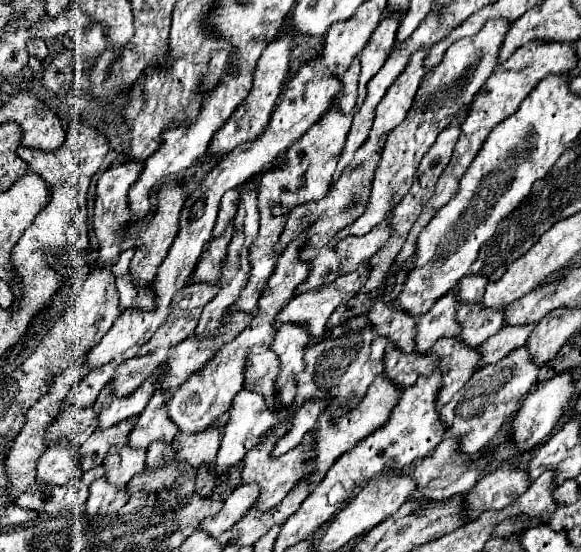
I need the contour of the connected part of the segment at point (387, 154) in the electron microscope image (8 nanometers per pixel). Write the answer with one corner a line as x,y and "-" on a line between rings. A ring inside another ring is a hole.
489,20
475,36
457,40
455,44
451,44
447,48
441,64
423,78
407,118
389,134
389,138
385,142
385,150
383,150
381,160
379,160
377,170
375,170
373,190
371,190
371,198
369,198
365,212
351,226
341,230
329,242
329,246
335,246
341,238
345,238
349,234
355,234
355,236
367,234
393,208
391,198
395,204
399,204
399,200
405,196
405,192
413,184
413,174
415,174
423,154
429,150
429,146
433,146
437,134
453,120
453,116
457,114
459,108
463,108
467,102
471,102
471,98
481,90
485,80
491,76
491,72
497,64
499,46
501,46
507,30
509,30
509,22

